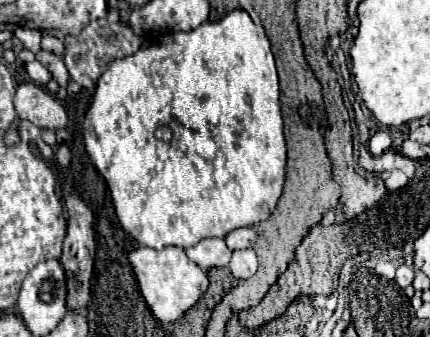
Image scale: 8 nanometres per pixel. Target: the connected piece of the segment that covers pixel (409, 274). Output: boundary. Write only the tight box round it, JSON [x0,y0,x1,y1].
[396,264,414,288]

